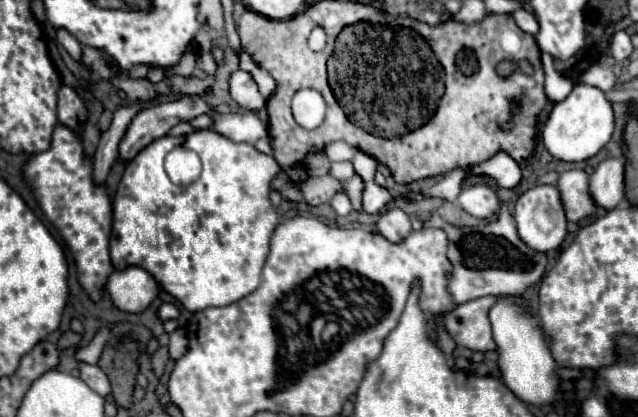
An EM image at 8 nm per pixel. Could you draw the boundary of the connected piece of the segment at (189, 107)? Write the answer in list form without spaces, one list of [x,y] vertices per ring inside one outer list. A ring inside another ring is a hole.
[[[185,95],[173,103],[161,103],[157,107],[141,109],[133,117],[129,129],[125,131],[125,137],[121,139],[119,161],[131,161],[143,147],[163,137],[173,125],[189,121],[201,113],[207,113],[212,118],[217,115],[217,112],[205,103],[205,99],[197,95]]]

